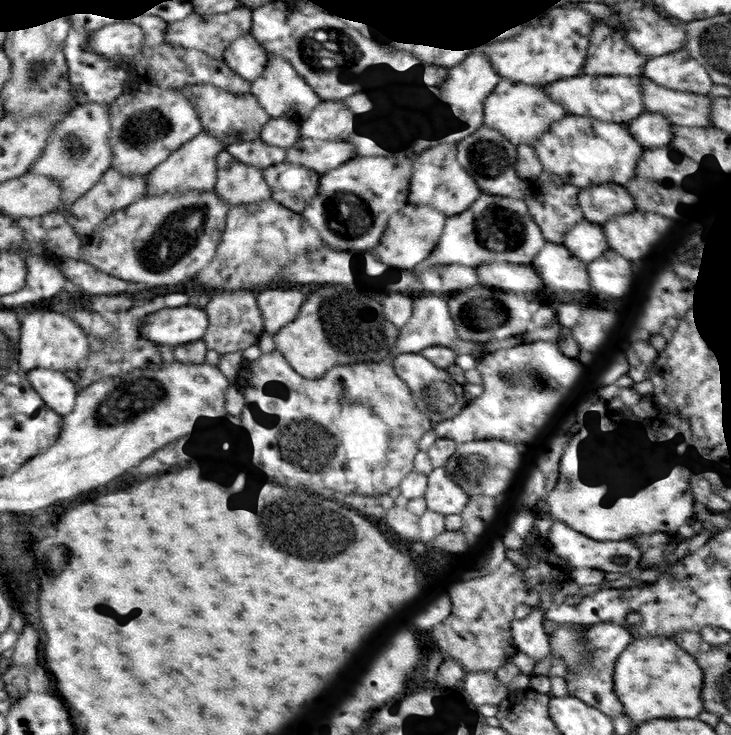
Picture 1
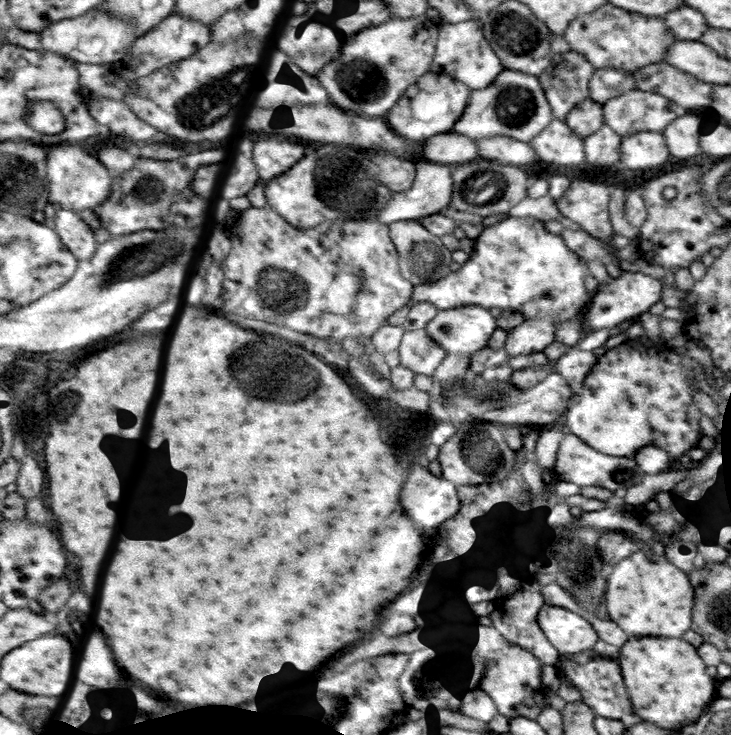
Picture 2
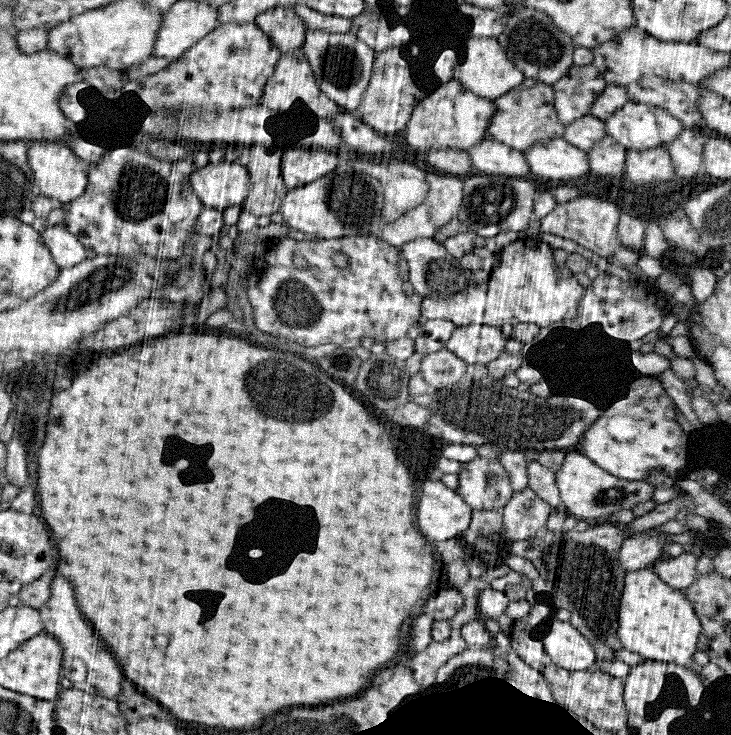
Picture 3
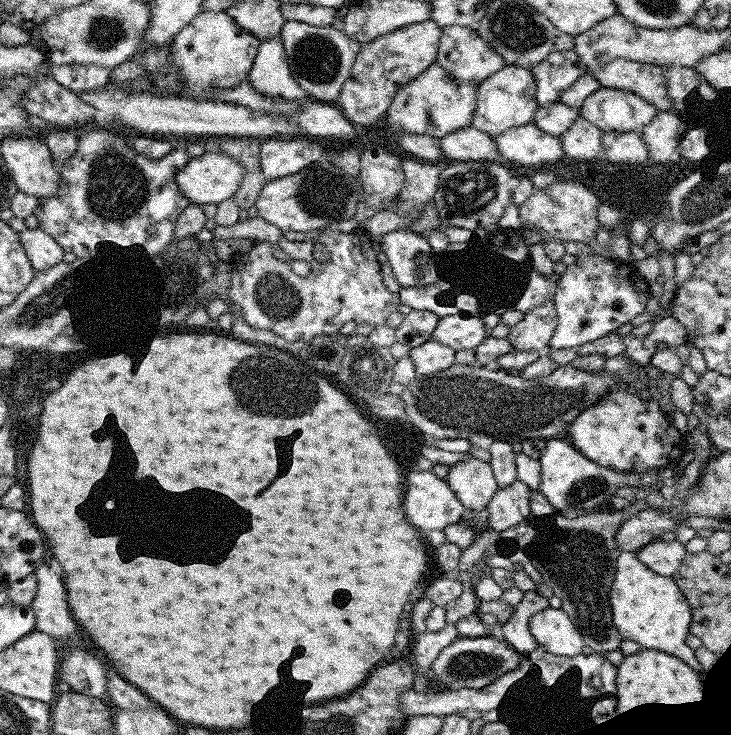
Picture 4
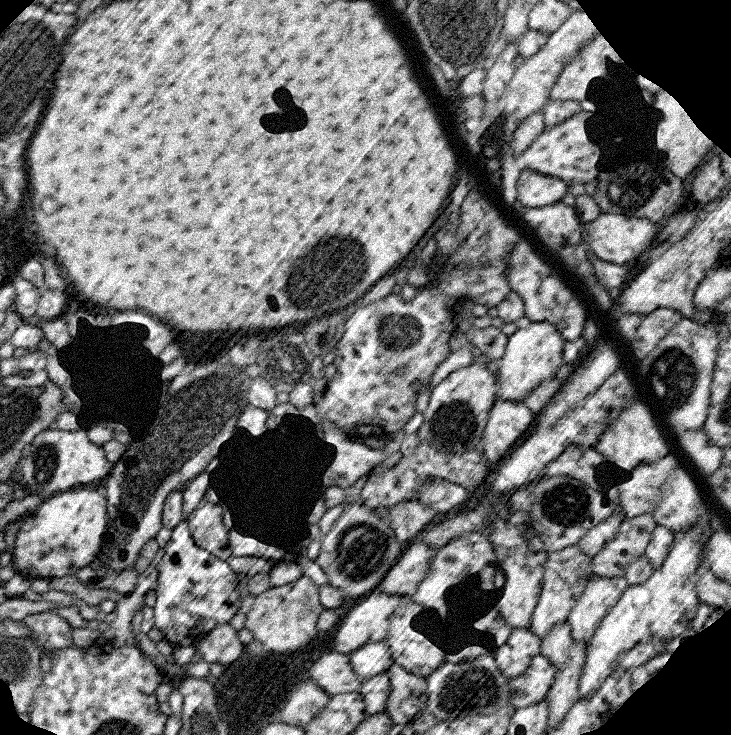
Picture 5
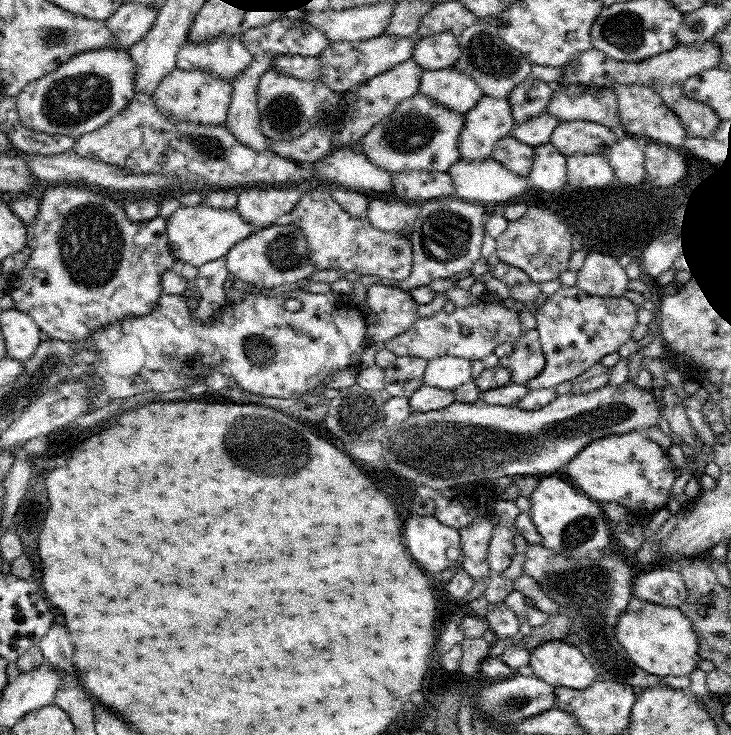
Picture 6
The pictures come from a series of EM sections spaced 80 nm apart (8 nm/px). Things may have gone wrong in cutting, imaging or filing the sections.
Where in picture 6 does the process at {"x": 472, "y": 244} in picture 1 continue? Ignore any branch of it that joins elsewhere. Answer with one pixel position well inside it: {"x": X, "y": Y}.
{"x": 492, "y": 121}

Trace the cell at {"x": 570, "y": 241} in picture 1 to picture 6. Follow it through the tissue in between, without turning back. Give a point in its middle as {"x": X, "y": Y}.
{"x": 518, "y": 157}

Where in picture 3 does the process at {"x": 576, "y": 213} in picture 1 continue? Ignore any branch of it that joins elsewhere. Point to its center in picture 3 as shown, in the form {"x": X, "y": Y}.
{"x": 575, "y": 95}

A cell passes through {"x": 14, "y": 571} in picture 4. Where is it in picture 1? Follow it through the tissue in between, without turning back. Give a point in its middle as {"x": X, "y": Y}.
{"x": 40, "y": 727}

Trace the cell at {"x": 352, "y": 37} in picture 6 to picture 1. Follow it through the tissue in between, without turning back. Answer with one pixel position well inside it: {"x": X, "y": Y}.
{"x": 333, "y": 121}

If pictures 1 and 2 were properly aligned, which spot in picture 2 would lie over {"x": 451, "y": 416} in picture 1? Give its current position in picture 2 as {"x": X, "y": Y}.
{"x": 436, "y": 282}

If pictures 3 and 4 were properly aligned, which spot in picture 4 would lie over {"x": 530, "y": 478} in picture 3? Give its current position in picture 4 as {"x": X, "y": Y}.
{"x": 518, "y": 467}

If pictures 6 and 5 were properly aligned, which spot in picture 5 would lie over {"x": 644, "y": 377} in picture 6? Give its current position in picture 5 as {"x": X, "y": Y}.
{"x": 118, "y": 609}

